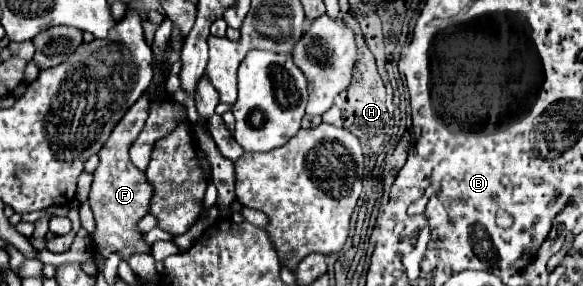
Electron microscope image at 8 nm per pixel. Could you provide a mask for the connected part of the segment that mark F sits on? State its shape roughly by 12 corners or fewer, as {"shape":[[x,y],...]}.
{"shape":[[143,94],[99,152],[93,250],[149,252],[137,222],[151,188],[129,160],[149,116]]}

